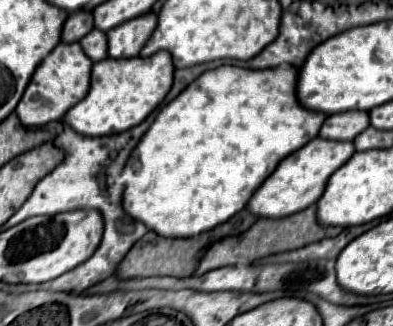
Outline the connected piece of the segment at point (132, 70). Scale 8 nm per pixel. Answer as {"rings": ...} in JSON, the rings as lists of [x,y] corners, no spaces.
{"rings":[[[161,50],[151,58],[105,58],[93,64],[89,94],[75,104],[67,114],[65,122],[79,134],[85,136],[107,136],[119,134],[127,128],[141,124],[167,96],[173,84],[171,54]]]}

